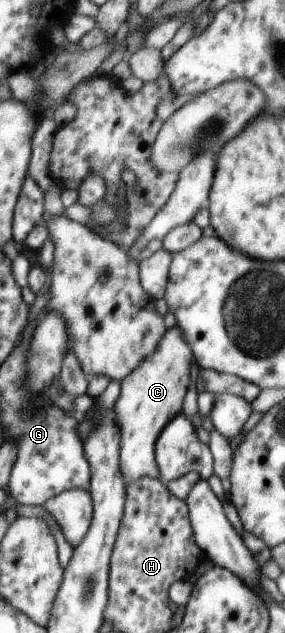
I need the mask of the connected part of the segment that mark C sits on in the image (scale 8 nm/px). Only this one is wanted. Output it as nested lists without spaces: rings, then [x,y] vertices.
[[[173,324],[165,329],[161,340],[157,342],[153,354],[149,354],[121,381],[120,393],[113,405],[115,412],[115,426],[119,430],[120,440],[120,474],[124,486],[141,478],[160,475],[154,459],[154,444],[163,430],[179,414],[181,398],[187,392],[189,384],[189,364],[191,364],[193,350],[185,342],[181,328]]]

